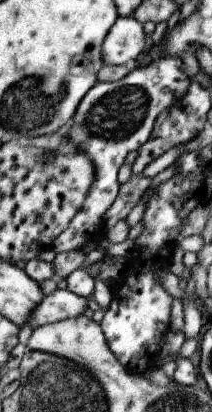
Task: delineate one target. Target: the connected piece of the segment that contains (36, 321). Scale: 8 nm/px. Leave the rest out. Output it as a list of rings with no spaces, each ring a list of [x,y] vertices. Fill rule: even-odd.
[[[56,289],[35,306],[27,324],[35,328],[37,326],[71,319],[82,315],[86,310],[86,297],[76,296],[68,289]]]

